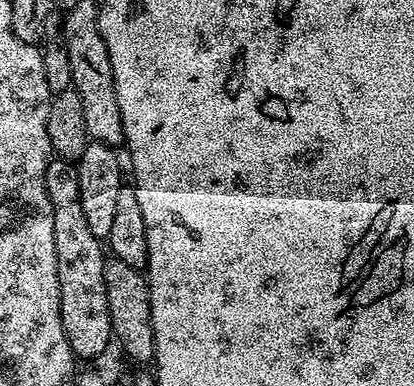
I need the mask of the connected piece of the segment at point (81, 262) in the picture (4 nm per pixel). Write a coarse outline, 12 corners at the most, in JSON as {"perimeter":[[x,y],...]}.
{"perimeter":[[48,160],[61,326],[80,361],[113,344],[105,248],[79,170]]}

